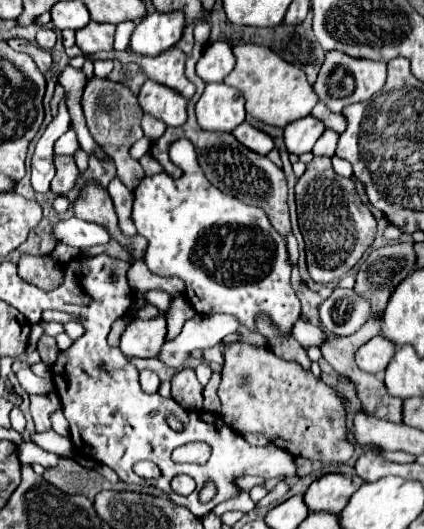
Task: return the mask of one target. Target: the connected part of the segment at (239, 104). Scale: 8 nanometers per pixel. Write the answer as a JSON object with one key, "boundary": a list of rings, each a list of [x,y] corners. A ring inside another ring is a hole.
{"boundary":[[[225,83],[207,85],[201,99],[195,105],[197,123],[205,131],[231,133],[245,121],[245,101],[239,91],[233,91]]]}

